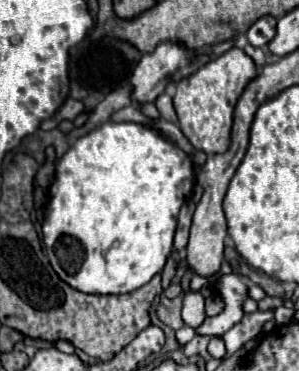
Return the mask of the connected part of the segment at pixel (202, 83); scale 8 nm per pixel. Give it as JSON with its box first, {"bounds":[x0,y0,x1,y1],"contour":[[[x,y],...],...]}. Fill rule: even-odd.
{"bounds":[173,48,257,156],"contour":[[[231,48],[225,54],[201,66],[197,72],[177,82],[173,104],[175,104],[179,128],[187,136],[187,140],[193,144],[193,148],[203,150],[207,156],[225,152],[229,148],[233,108],[241,92],[245,90],[245,86],[255,76],[257,76],[255,62],[241,48]]]}

